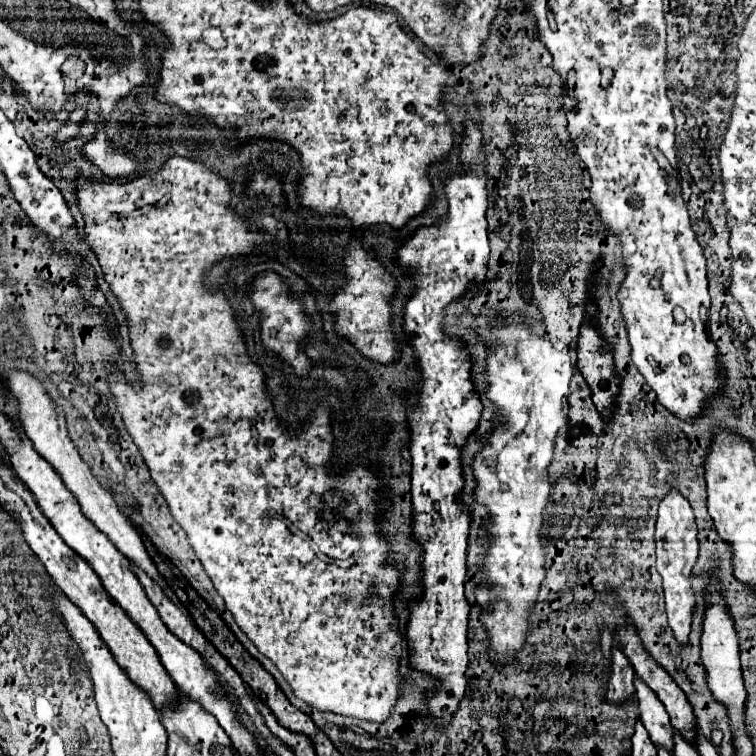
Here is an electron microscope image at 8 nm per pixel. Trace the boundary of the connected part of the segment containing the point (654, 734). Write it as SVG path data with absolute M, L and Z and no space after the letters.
M635 679L635 697L639 703L639 713L641 721L649 733L649 737L655 741L655 745L663 745L665 749L671 749L673 743L673 729L669 723L669 715L665 713L665 705L655 697L653 689L645 685L643 679Z

